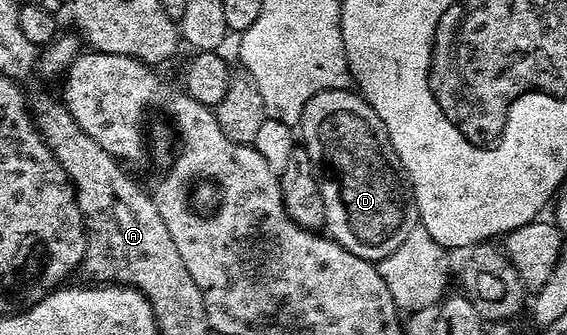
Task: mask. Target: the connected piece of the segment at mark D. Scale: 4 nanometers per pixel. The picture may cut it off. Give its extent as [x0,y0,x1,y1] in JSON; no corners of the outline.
[300,90,414,261]

